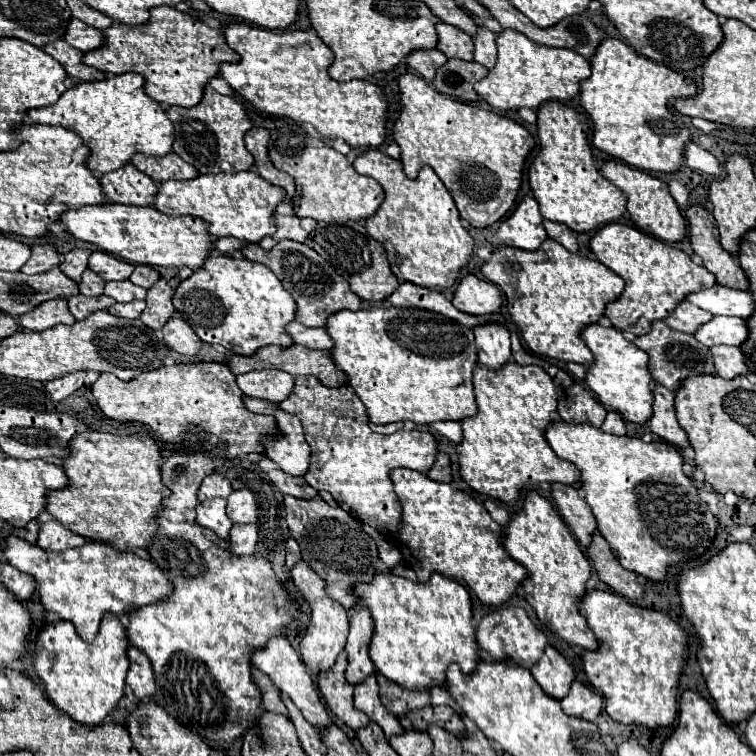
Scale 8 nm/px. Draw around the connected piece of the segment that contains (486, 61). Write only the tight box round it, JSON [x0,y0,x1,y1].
[474,27,496,69]

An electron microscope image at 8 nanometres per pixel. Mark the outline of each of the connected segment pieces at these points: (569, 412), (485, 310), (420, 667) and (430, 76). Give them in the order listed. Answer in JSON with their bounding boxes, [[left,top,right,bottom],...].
[[558,383,608,427],[452,275,502,315],[354,573,480,689],[406,49,448,83]]

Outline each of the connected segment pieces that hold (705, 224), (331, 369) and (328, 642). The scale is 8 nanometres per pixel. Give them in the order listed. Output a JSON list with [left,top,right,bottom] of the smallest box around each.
[[686,205,748,291],[228,345,348,387],[292,561,348,671]]

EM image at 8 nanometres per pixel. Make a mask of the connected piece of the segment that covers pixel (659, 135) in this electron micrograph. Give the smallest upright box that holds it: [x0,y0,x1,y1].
[580,39,696,171]

